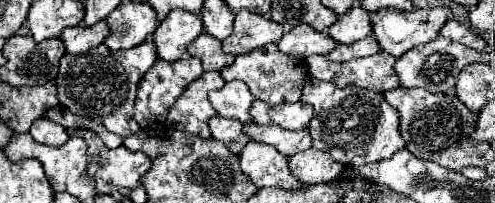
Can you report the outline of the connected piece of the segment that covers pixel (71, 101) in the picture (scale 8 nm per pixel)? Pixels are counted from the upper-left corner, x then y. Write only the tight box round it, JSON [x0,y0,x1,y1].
[56,41,158,135]

